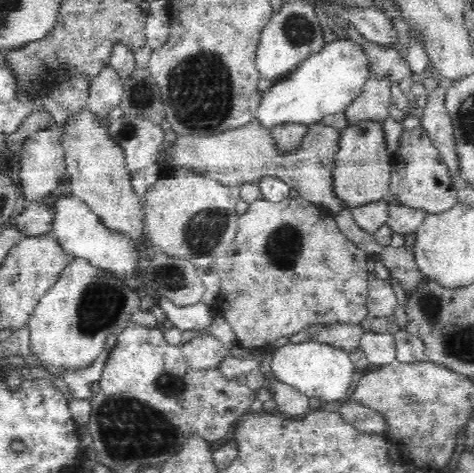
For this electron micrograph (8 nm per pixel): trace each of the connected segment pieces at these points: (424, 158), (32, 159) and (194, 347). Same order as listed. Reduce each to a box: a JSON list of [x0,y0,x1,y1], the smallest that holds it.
[[388,125,457,213],[19,127,66,206],[180,334,230,370]]

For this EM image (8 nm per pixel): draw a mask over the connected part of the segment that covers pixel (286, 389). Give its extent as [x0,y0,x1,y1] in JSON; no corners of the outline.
[272,380,309,418]

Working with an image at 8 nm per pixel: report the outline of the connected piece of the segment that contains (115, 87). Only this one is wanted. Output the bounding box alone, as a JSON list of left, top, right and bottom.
[87,64,123,116]

